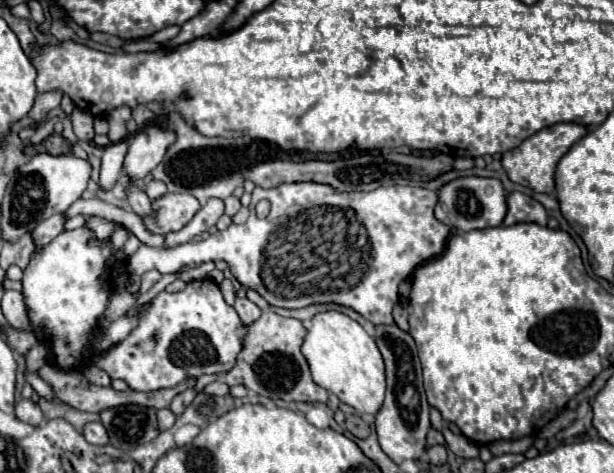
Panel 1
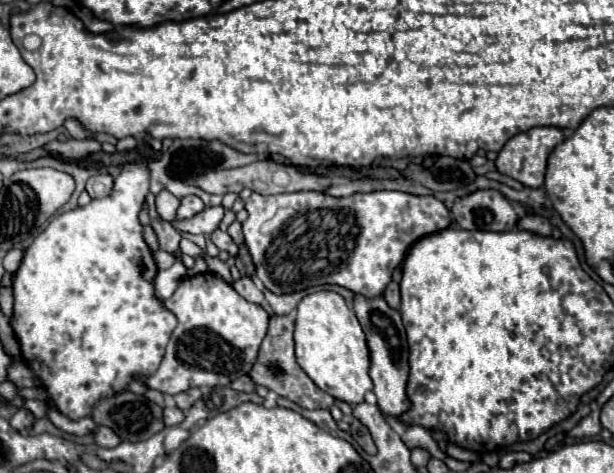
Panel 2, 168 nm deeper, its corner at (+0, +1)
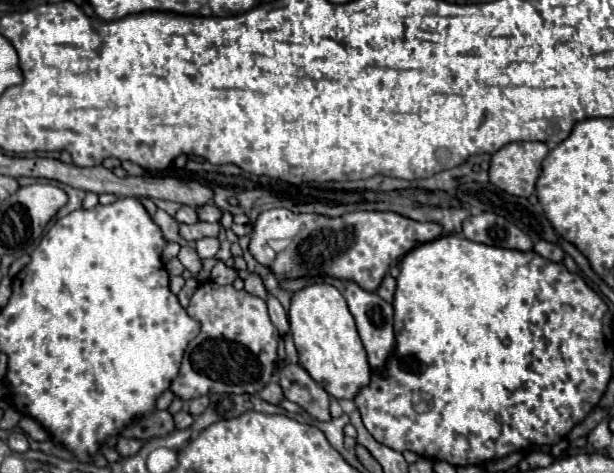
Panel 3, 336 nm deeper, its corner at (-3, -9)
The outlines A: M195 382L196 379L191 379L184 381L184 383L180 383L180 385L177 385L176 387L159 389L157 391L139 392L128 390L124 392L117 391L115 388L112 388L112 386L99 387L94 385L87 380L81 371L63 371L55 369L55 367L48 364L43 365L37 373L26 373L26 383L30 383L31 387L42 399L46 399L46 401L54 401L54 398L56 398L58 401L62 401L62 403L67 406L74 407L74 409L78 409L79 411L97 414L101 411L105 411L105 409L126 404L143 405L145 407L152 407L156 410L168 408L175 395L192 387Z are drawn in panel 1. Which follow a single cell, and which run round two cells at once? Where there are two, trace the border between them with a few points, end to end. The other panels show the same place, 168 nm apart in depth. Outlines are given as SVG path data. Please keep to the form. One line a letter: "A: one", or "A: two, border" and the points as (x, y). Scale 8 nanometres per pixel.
A: two, border (35, 373), (48, 384), (54, 397)

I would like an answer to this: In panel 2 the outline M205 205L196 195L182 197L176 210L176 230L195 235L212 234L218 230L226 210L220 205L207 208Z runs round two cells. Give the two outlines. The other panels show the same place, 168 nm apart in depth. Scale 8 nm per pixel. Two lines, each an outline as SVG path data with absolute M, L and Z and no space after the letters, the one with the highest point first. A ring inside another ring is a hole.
M196 195L182 197L176 210L176 221L192 218L195 214L203 211L205 205L201 198Z
M223 206L205 207L203 211L195 214L192 218L175 221L174 227L180 233L212 234L214 230L218 230L224 214L226 214L226 210L223 209Z

